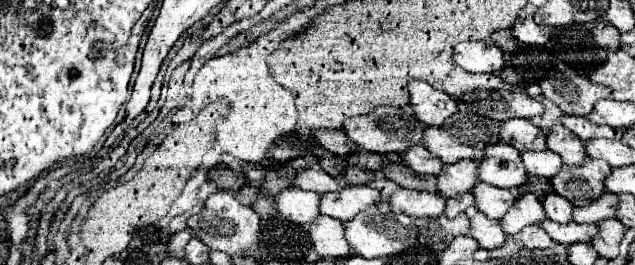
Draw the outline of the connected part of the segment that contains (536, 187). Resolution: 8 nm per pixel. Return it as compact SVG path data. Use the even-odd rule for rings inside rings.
M530 177L528 183L522 187L522 191L526 191L526 193L534 193L534 195L542 201L544 195L554 193L554 187L552 187L552 183L550 183L548 179L536 179L536 177Z

